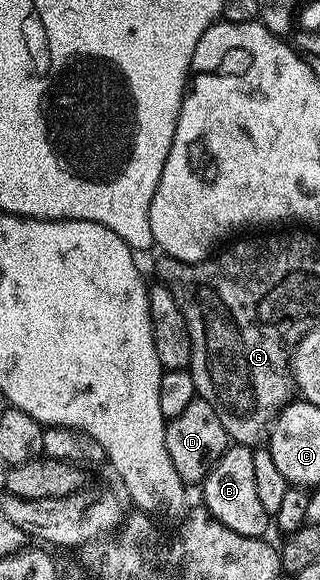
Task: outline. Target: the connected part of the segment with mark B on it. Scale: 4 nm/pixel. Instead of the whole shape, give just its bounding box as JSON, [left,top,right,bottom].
[204,444,271,538]

